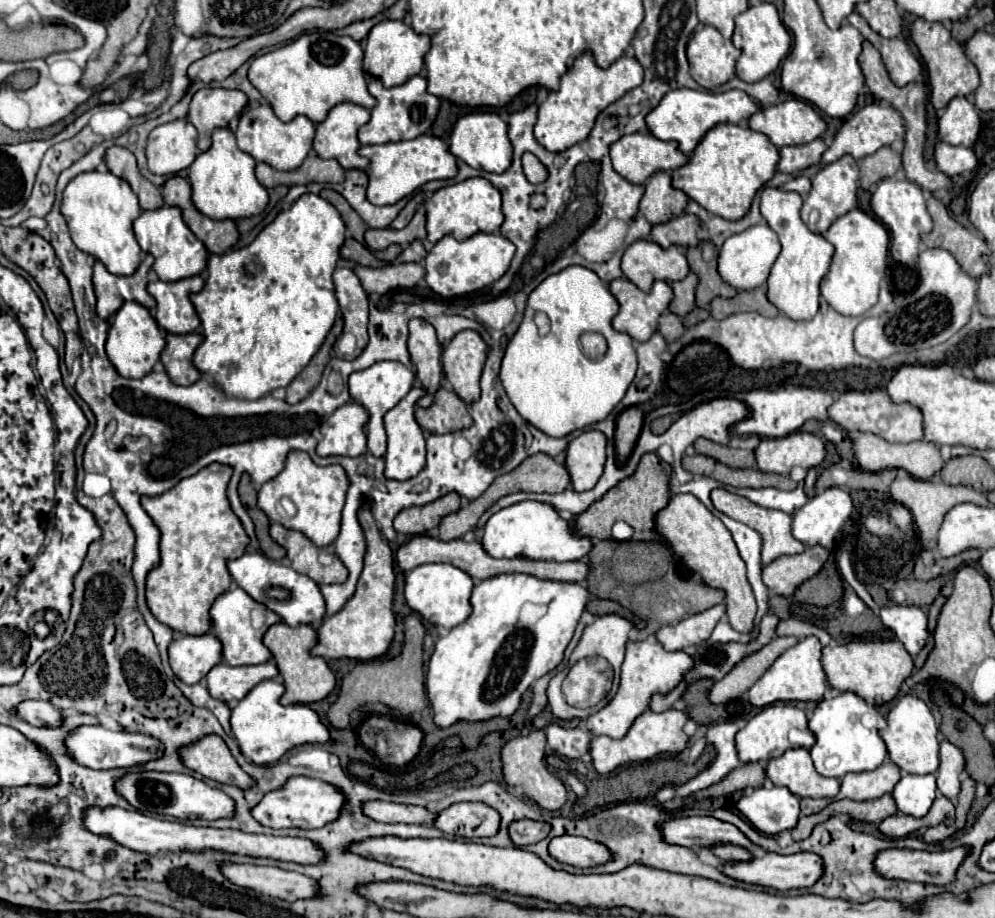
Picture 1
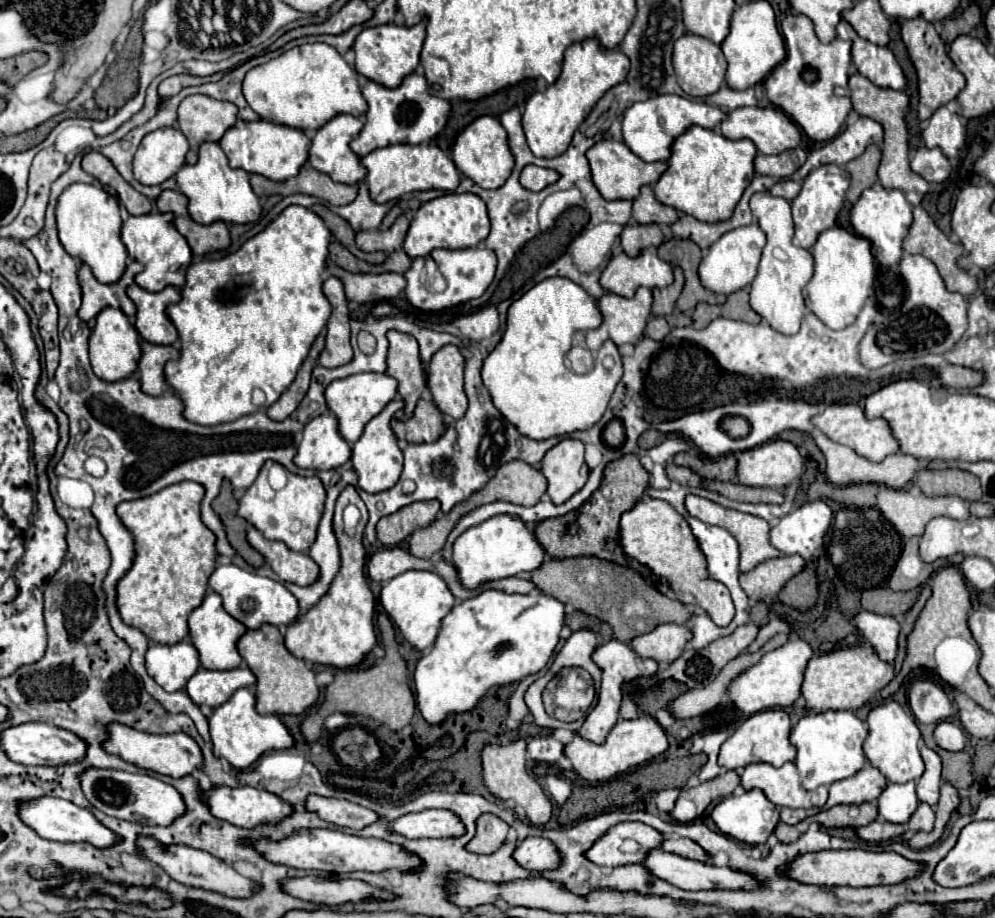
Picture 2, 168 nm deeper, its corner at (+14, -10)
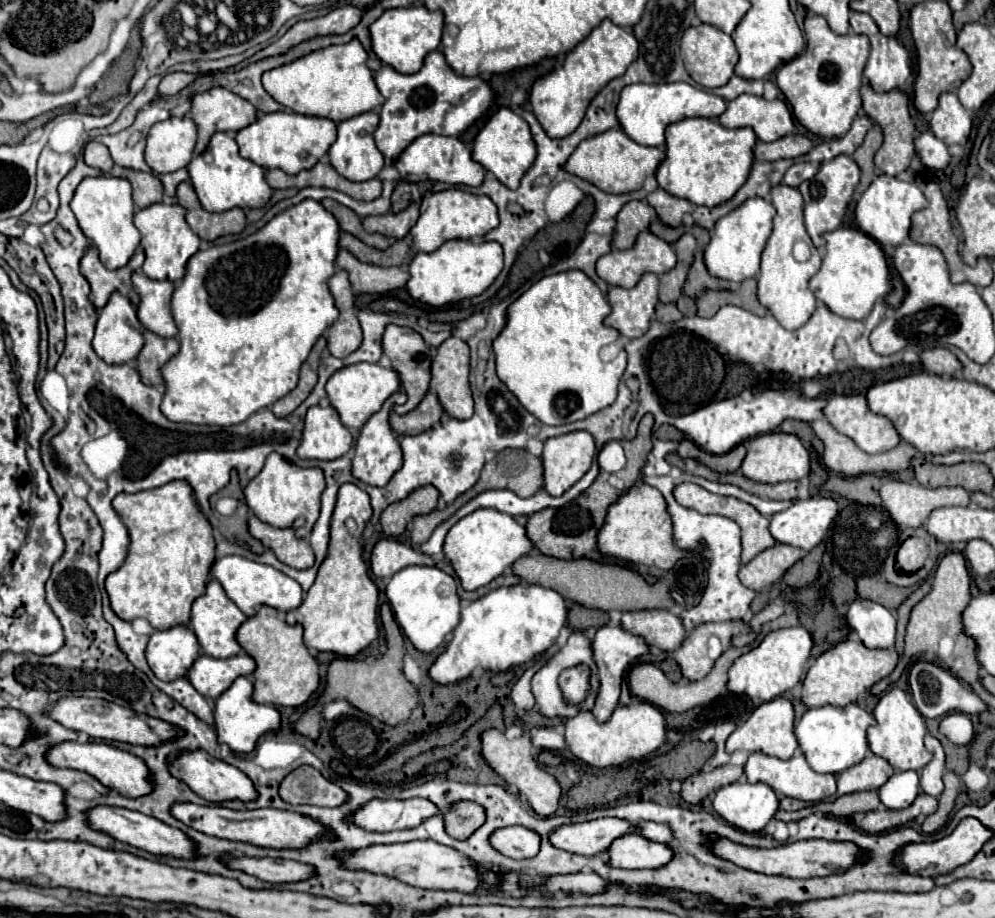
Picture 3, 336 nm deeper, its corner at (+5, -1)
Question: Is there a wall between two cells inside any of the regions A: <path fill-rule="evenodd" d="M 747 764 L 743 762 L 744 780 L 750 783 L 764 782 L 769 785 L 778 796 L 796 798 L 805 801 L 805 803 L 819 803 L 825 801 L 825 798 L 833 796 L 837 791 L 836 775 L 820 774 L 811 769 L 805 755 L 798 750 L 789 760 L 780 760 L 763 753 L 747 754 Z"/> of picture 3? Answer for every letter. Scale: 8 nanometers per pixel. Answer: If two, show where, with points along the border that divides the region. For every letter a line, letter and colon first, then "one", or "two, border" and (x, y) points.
A: one

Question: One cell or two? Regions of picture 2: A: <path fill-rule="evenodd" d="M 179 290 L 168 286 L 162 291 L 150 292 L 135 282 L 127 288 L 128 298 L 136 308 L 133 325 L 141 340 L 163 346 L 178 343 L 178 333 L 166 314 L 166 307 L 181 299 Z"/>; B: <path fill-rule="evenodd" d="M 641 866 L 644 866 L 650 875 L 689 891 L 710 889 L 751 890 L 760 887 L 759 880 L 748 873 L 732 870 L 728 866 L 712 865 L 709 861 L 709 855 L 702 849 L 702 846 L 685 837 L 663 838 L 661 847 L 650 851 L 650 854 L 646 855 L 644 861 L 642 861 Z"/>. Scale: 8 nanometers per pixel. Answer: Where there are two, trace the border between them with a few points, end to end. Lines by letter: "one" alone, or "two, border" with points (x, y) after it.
A: one
B: two, border (659, 848), (694, 860), (709, 862)

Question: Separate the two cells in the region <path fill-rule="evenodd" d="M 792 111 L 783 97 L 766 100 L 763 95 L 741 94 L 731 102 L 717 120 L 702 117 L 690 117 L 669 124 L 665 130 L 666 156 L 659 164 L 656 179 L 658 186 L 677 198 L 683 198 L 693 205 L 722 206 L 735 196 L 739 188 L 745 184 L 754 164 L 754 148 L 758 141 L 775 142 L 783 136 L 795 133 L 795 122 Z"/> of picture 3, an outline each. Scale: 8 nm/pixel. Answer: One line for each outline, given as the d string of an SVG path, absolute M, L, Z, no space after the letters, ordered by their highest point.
M741 94L731 102L727 101L727 108L717 119L725 128L752 128L758 141L775 142L783 136L789 136L795 133L795 122L793 121L792 111L783 97L766 100L763 95L755 96L752 94Z
M690 117L669 124L665 130L666 156L659 164L658 186L693 205L722 206L745 184L754 164L758 139L752 128L725 128L718 120Z

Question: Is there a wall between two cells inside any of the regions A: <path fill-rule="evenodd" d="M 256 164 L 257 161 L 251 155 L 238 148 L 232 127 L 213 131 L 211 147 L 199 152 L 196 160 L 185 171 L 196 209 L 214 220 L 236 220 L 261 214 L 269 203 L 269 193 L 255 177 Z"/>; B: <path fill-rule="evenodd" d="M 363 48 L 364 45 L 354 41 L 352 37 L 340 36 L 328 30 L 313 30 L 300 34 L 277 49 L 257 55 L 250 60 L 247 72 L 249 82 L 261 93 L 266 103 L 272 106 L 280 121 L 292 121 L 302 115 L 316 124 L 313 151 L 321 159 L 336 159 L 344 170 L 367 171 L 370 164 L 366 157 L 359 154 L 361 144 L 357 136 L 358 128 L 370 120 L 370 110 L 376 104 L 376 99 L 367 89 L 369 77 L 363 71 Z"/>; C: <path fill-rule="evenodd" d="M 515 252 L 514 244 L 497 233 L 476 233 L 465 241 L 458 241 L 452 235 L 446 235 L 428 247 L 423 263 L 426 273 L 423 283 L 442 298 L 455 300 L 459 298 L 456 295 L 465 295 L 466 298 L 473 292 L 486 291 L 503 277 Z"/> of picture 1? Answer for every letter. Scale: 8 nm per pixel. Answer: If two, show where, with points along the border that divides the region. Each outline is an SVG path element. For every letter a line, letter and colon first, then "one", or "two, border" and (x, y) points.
A: one
B: two, border (369, 110), (354, 102), (338, 102), (316, 124)
C: one

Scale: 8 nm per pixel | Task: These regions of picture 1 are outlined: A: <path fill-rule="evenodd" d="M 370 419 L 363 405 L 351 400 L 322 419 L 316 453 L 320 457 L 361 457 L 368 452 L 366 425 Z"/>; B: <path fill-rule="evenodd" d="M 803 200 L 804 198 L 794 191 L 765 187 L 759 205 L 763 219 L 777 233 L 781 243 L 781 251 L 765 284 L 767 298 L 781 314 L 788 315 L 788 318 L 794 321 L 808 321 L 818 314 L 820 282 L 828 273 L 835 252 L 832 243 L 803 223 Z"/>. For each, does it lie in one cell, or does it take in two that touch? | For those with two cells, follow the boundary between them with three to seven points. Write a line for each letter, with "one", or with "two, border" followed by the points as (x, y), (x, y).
A: one
B: one

